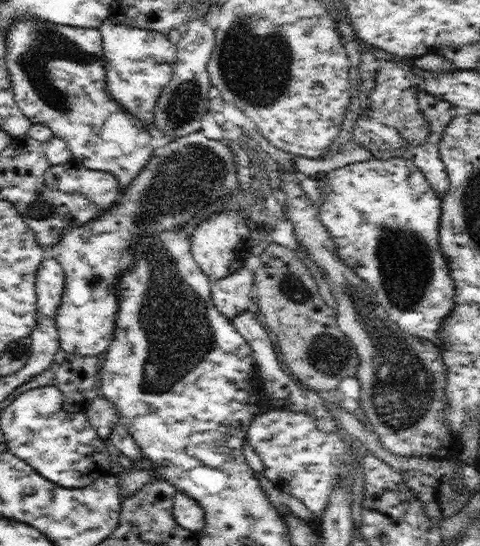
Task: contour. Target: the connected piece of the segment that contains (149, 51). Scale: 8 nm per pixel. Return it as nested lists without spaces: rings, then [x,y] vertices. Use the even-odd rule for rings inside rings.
[[[113,18],[103,20],[98,29],[102,38],[105,74],[105,88],[113,100],[117,100],[129,114],[136,117],[147,129],[155,129],[155,104],[165,85],[173,78],[173,64],[177,61],[177,46],[169,37],[157,31],[145,31],[125,24],[118,24]]]

